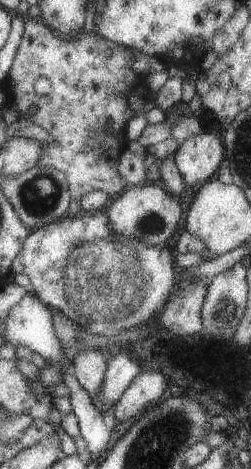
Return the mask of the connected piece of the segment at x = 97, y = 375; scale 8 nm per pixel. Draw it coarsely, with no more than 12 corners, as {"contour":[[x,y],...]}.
{"contour":[[83,351],[75,372],[92,397],[97,397],[107,371],[107,356]]}

